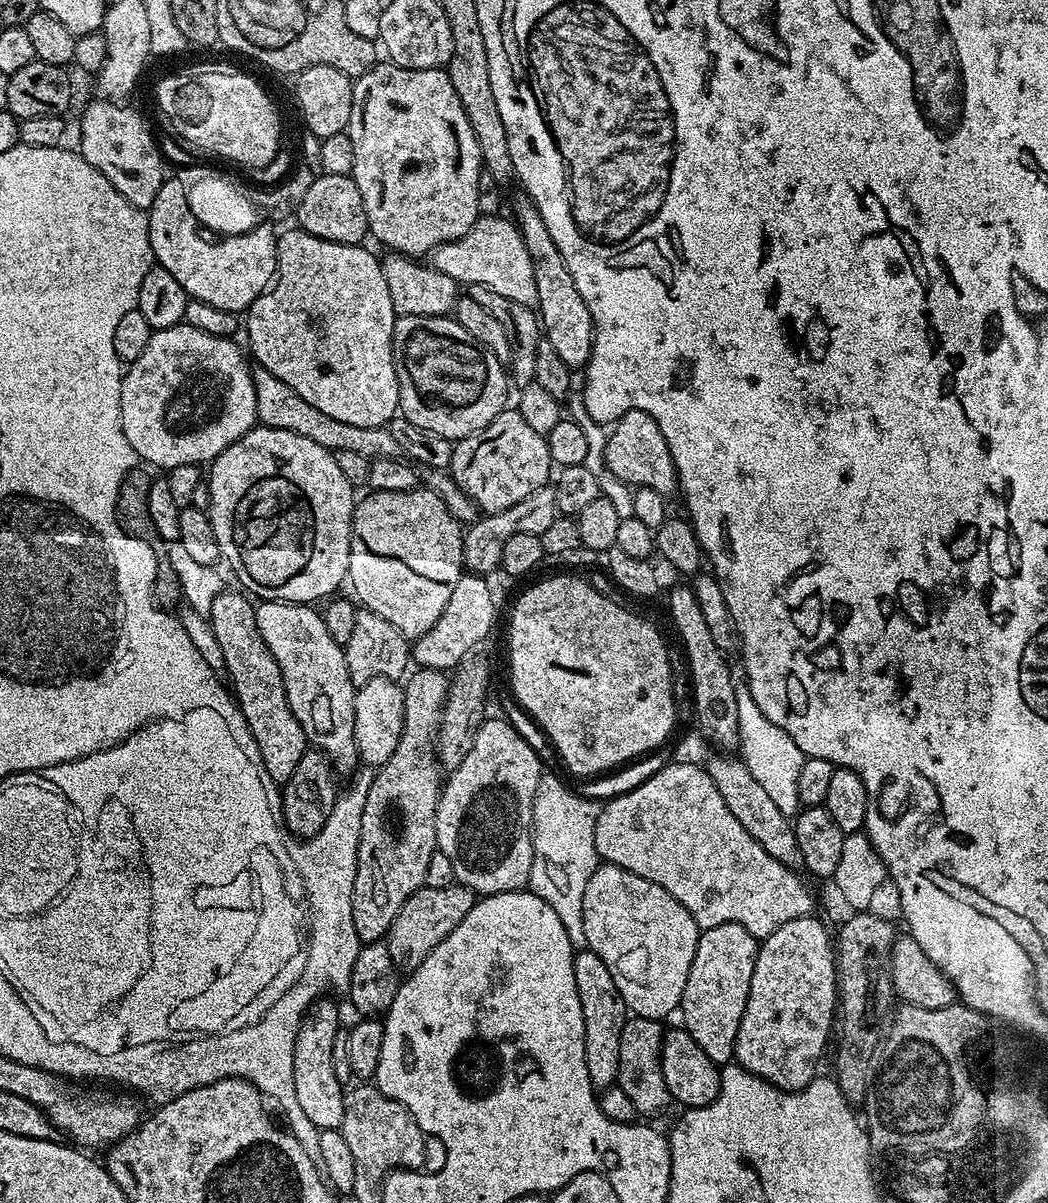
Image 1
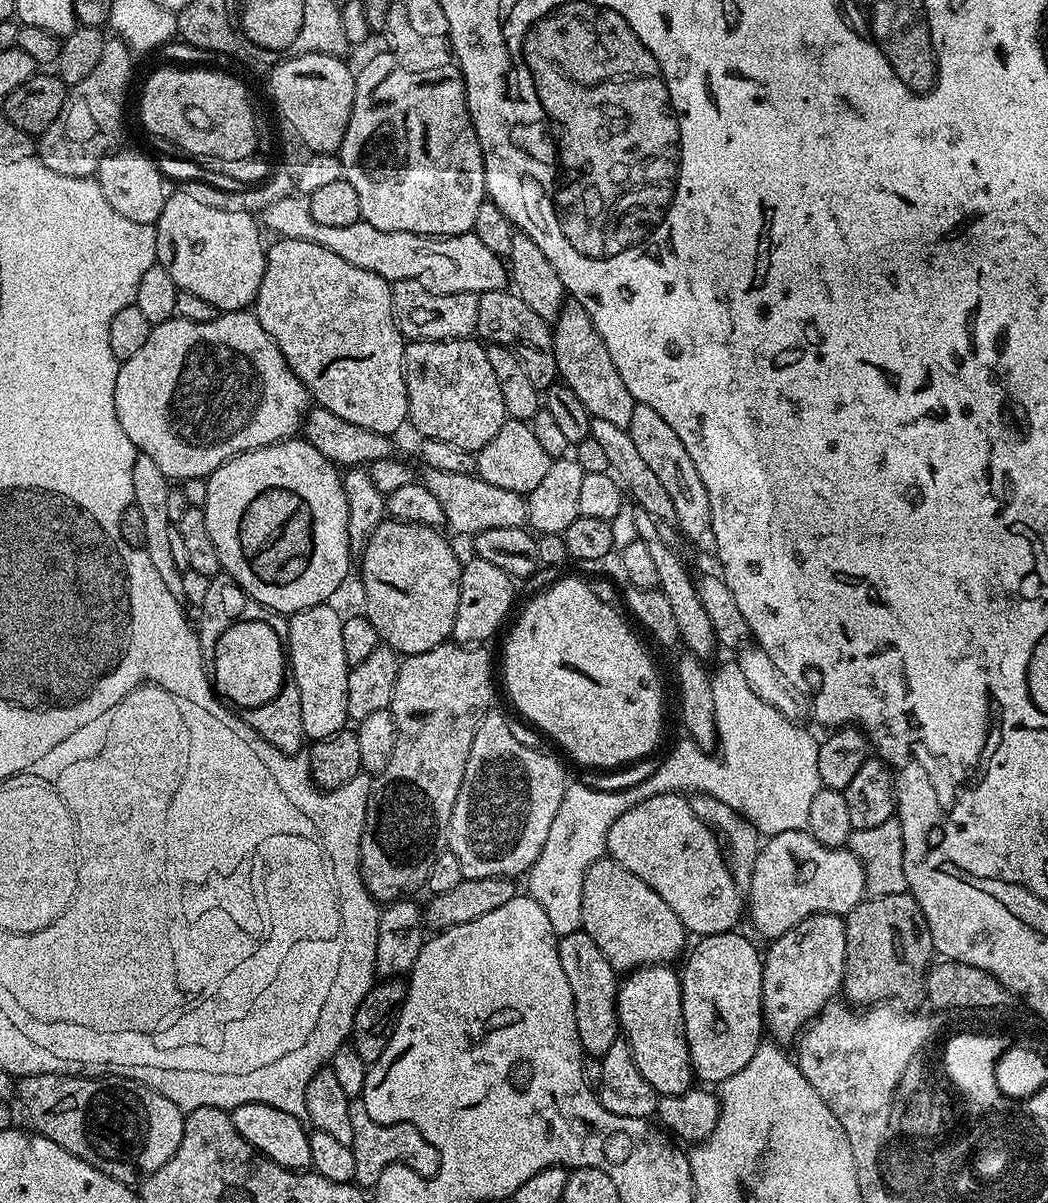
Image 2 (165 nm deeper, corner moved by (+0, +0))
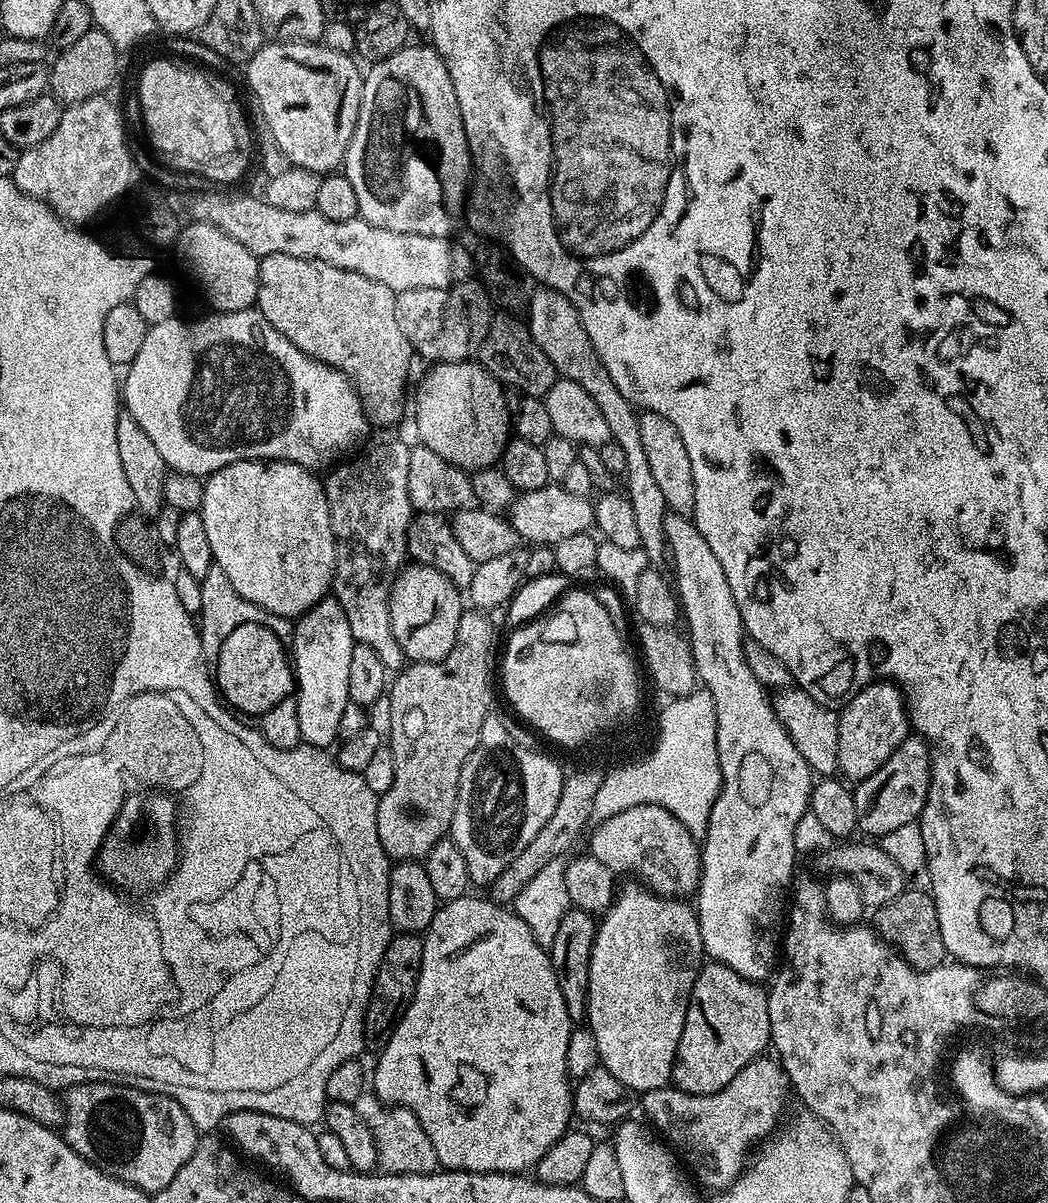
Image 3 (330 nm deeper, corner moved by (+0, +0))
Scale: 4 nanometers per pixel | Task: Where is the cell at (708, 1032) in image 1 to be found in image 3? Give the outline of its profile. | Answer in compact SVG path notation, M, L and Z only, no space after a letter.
M715 962L705 963L690 994L686 1010L686 1026L678 1042L677 1060L672 1067L671 1083L690 1094L699 1096L714 1094L725 1088L730 1078L734 1078L734 1074L742 1070L742 1066L746 1066L757 1056L765 1055L771 1039L767 991L757 981L742 978L742 974L730 970L730 966Z

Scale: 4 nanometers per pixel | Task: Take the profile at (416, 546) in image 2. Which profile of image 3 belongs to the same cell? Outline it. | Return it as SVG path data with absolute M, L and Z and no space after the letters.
M412 562L401 568L390 594L390 622L394 630L394 638L398 638L398 646L402 646L404 651L405 661L417 664L442 662L442 658L446 658L446 654L454 650L458 622L461 614L466 611L465 605L460 605L460 596L462 598L461 589L456 588L454 582L446 578L446 574L430 566Z

